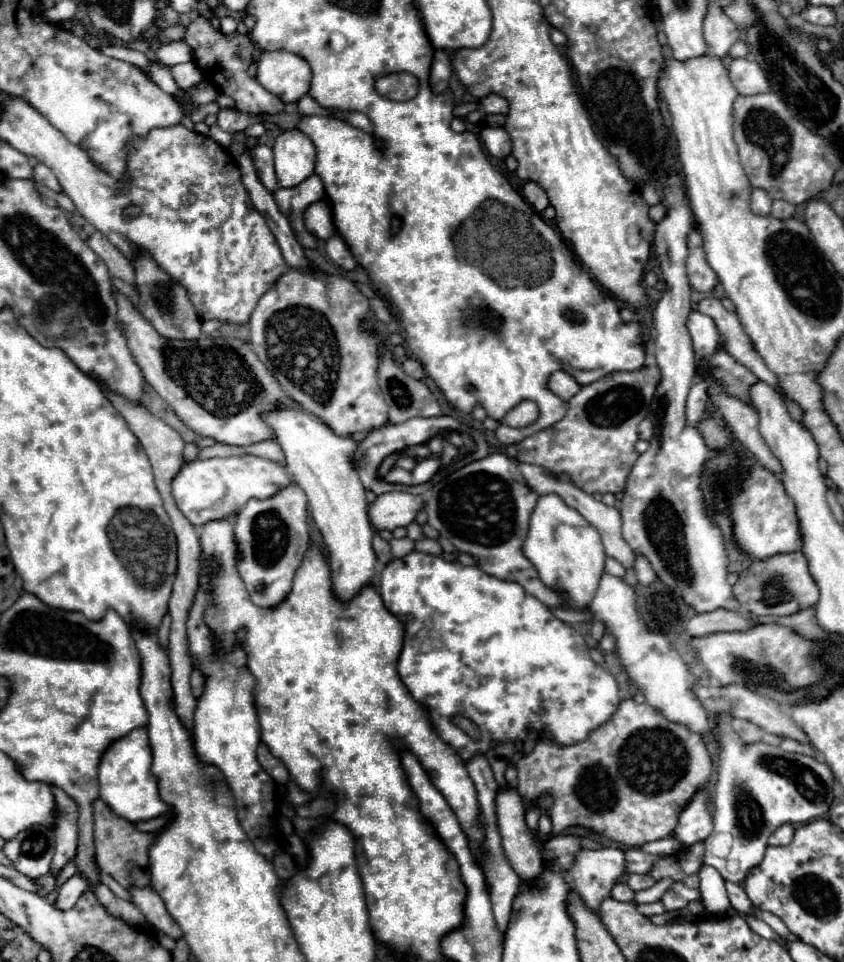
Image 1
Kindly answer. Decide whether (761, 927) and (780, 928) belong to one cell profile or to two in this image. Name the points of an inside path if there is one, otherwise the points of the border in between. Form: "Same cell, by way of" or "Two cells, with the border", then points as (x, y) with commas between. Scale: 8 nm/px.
Two cells, with the border (757, 918), (764, 920), (786, 942)

